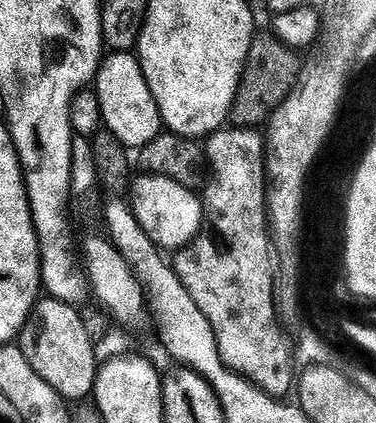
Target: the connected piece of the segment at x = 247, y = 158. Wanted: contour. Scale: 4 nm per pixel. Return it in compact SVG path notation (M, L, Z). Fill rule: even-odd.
M225 127L215 134L212 134L206 142L205 148L207 150L207 160L209 166L209 176L205 181L205 190L207 194L203 193L201 200L205 210L205 221L211 229L219 225L219 237L214 234L200 236L197 240L193 241L186 248L178 250L177 256L179 257L173 261L173 266L179 274L180 279L183 281L184 286L188 289L190 295L196 300L197 305L206 313L207 317L215 329L215 335L218 339L220 355L224 363L227 365L228 370L232 374L240 377L246 377L251 384L257 386L261 391L268 393L270 397L276 399L287 399L291 393L291 388L296 388L297 377L295 381L295 373L297 374L297 362L293 352L292 342L289 340L288 334L285 332L277 312L277 265L273 260L273 242L271 239L271 231L267 219L267 166L266 166L266 142L264 136L258 130L246 127Z

